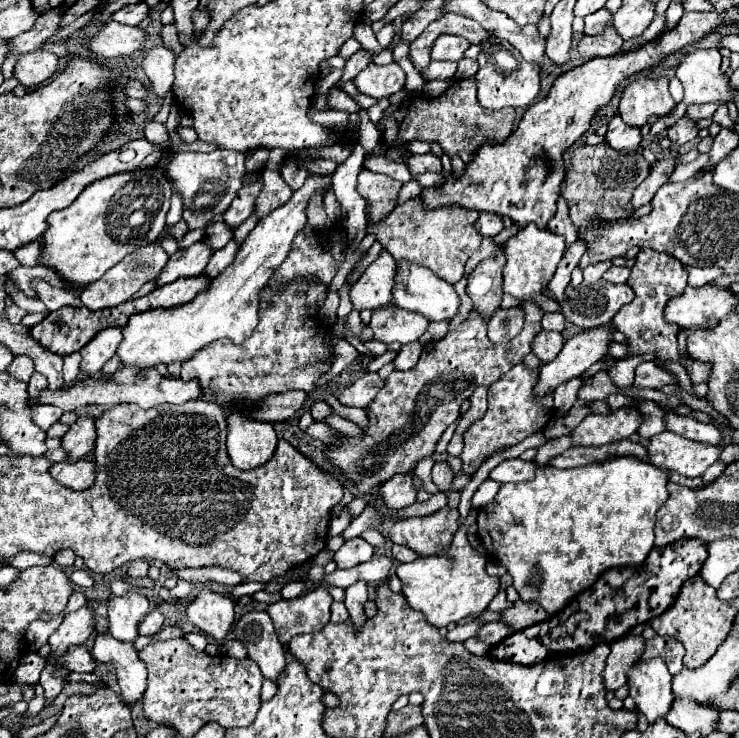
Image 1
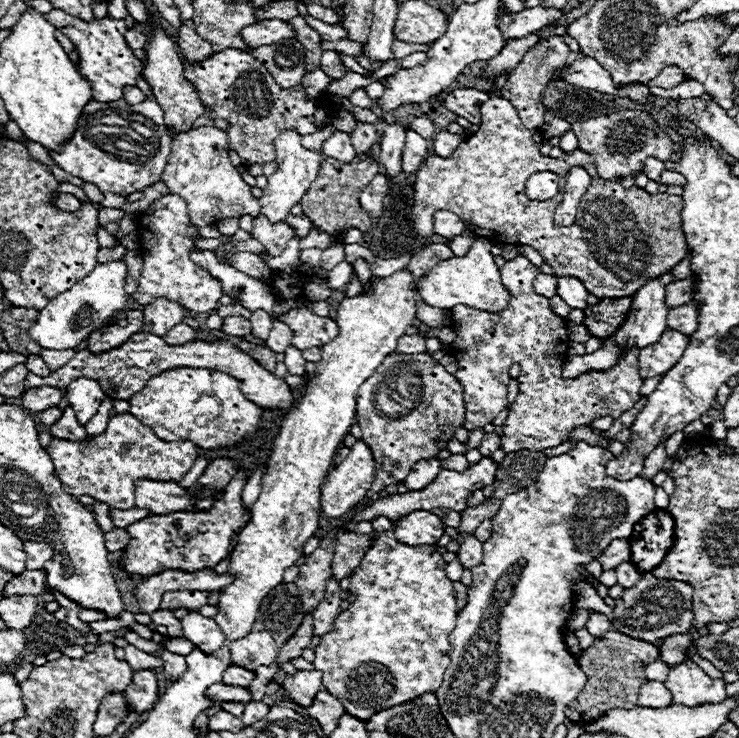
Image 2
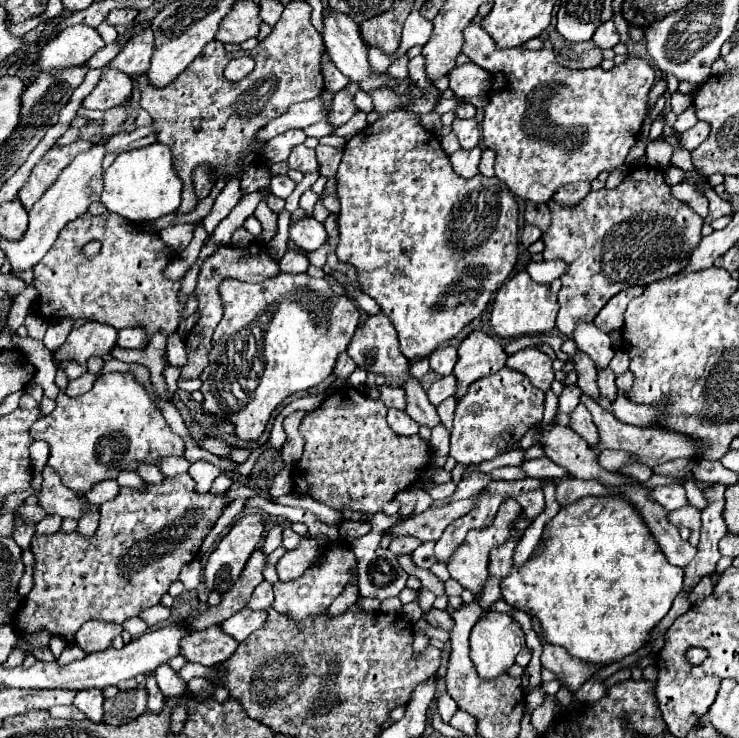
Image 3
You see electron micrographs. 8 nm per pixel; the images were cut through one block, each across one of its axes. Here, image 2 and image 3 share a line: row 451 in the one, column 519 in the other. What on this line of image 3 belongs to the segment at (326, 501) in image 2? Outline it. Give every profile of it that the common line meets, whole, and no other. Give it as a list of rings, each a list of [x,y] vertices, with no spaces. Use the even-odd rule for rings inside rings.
[[[524,348],[516,354],[508,356],[506,362],[508,368],[514,368],[522,374],[526,374],[532,384],[540,390],[550,390],[550,384],[554,382],[554,370],[552,370],[552,358],[536,348]]]

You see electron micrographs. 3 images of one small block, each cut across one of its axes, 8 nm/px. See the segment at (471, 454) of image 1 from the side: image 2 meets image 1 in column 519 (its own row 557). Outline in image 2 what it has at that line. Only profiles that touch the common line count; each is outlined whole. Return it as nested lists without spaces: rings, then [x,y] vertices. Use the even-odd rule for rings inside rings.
[[[394,528],[378,532],[374,546],[366,552],[360,568],[350,578],[350,592],[356,600],[346,612],[340,612],[332,632],[320,638],[314,666],[320,670],[326,690],[338,698],[346,712],[368,720],[372,714],[396,704],[414,700],[424,692],[434,692],[450,664],[452,646],[448,642],[456,624],[456,600],[452,580],[446,576],[446,562],[434,546],[408,546],[396,540]]]

